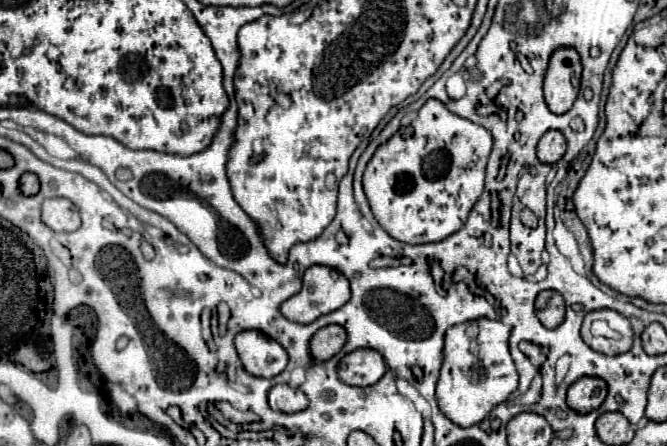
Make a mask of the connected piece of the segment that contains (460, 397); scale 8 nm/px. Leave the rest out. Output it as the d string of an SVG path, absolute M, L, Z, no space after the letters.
M478 319L478 353L470 353L470 339L464 333L462 325L450 327L444 335L444 361L436 385L436 399L440 411L460 427L472 427L484 421L490 411L506 401L512 391L518 387L518 373L508 351L510 327L502 321Z

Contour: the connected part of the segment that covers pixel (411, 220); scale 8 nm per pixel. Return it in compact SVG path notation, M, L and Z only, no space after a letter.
M428 99L418 111L418 119L412 121L412 137L402 137L402 133L394 133L386 143L382 143L364 171L364 193L370 201L372 213L382 229L404 243L436 243L458 229L468 219L474 203L480 199L484 191L484 169L488 163L488 155L492 151L492 133L456 113L448 111L444 103L438 99Z

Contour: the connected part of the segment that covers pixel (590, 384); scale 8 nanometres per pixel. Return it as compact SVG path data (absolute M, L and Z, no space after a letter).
M582 377L568 389L566 403L572 411L584 415L596 411L606 399L606 393L608 387L600 377Z

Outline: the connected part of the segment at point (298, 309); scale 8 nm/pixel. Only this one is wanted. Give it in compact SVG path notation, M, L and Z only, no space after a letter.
M312 265L304 271L302 289L280 305L280 313L294 323L312 323L340 309L350 299L348 279L330 267Z

